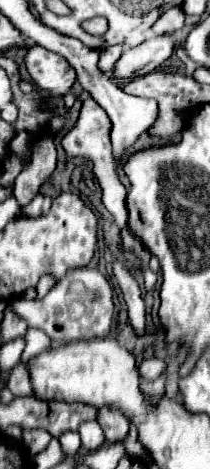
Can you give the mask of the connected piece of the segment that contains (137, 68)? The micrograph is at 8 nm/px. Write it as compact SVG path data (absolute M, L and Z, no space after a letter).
M172 33L150 37L140 45L126 49L114 67L114 77L120 81L128 81L138 75L146 75L158 69L176 47L176 39Z

